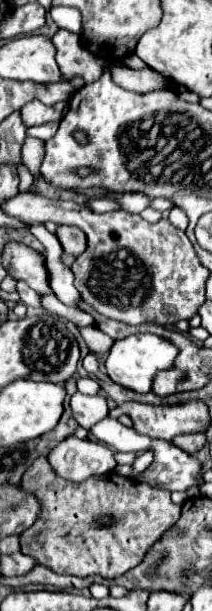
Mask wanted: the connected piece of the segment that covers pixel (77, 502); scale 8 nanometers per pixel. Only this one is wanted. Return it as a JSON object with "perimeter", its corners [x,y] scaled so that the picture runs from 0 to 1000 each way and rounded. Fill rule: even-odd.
{"perimeter":[[[189,746],[160,753],[160,759],[113,773],[94,792],[123,802],[160,805],[208,828],[189,851],[151,864],[132,864],[113,877],[94,877],[104,903],[160,910],[179,923],[226,926],[274,939],[340,939],[368,946],[453,939],[481,946],[547,946],[575,936],[660,923],[689,900],[764,877],[764,871],[783,871],[849,848],[849,828],[830,828],[802,818],[792,802],[745,802],[745,799],[717,799],[708,792],[660,792],[613,782],[575,782],[547,773],[434,779],[396,789],[311,789],[311,786],[283,786],[264,773],[245,773],[245,763],[226,759],[217,746]],[[453,845],[528,845],[538,854],[519,861],[462,861]]]}

